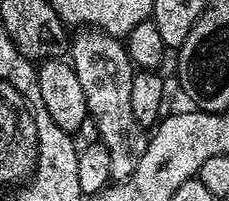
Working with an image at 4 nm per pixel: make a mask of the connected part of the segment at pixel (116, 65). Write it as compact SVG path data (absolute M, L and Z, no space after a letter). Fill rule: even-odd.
M76 30L69 43L69 62L77 77L81 77L81 89L85 89L87 110L93 123L95 119L98 138L109 149L111 178L126 181L137 169L139 159L147 148L149 135L137 117L133 117L133 104L129 97L137 68L129 57L124 40L104 31Z

